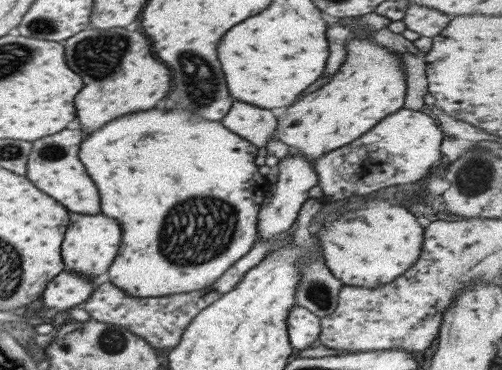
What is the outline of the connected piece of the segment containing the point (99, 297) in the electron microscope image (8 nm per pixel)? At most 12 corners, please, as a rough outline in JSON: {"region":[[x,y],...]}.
{"region":[[104,282],[82,309],[128,329],[152,349],[173,348],[221,295],[210,286],[126,297]]}

